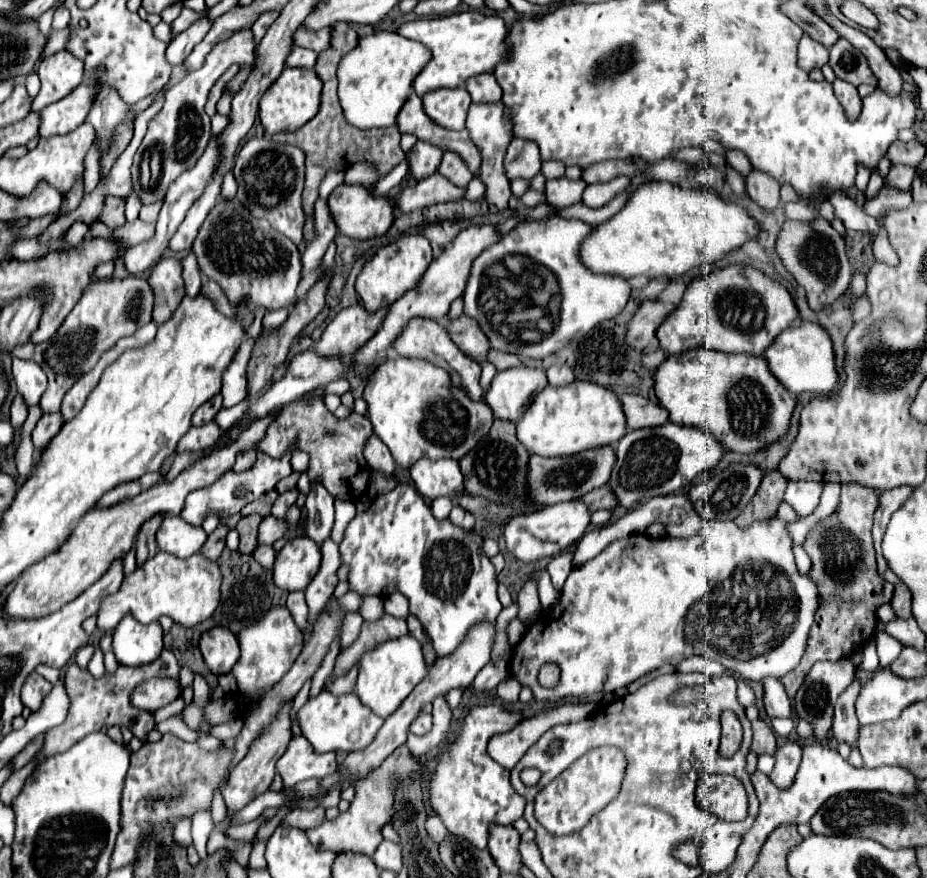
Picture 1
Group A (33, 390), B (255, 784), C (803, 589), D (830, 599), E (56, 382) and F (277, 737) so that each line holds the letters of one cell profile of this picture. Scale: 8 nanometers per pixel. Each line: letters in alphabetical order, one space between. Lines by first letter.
A
B F
C
D
E

